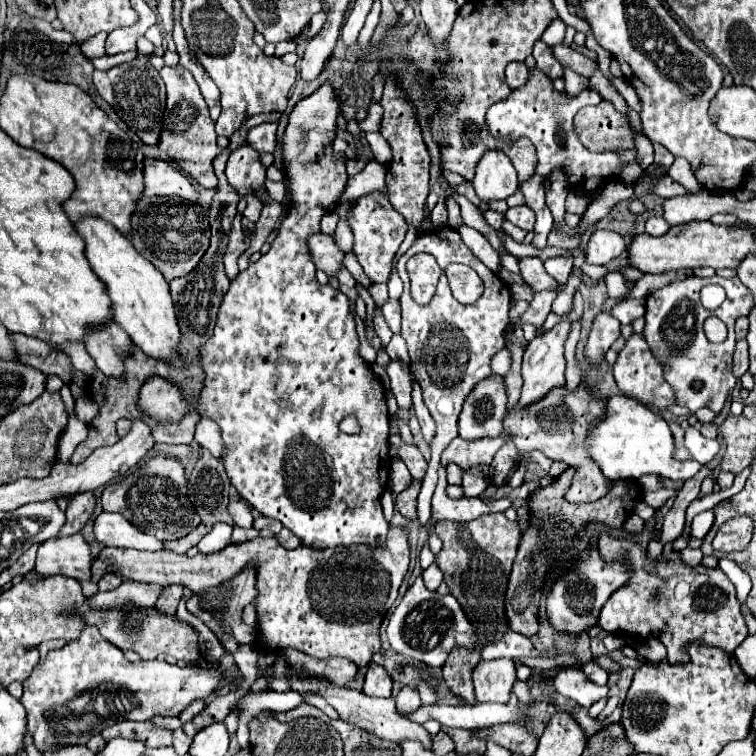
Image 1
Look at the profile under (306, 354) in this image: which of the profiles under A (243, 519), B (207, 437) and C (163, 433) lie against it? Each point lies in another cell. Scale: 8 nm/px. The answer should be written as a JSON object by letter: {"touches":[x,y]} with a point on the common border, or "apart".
{"A":{"touches":[247,503]},"B":{"touches":[219,433]},"C":{"touches":[179,420]}}

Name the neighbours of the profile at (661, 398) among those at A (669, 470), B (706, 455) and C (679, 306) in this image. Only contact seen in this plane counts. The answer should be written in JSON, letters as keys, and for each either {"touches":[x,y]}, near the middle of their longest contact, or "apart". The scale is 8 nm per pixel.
{"A":{"touches":[642,404]},"B":"apart","C":{"touches":[662,366]}}

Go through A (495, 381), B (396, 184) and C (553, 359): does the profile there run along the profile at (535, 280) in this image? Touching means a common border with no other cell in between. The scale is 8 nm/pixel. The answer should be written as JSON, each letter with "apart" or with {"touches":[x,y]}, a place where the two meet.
{"A":"apart","B":"apart","C":"apart"}

